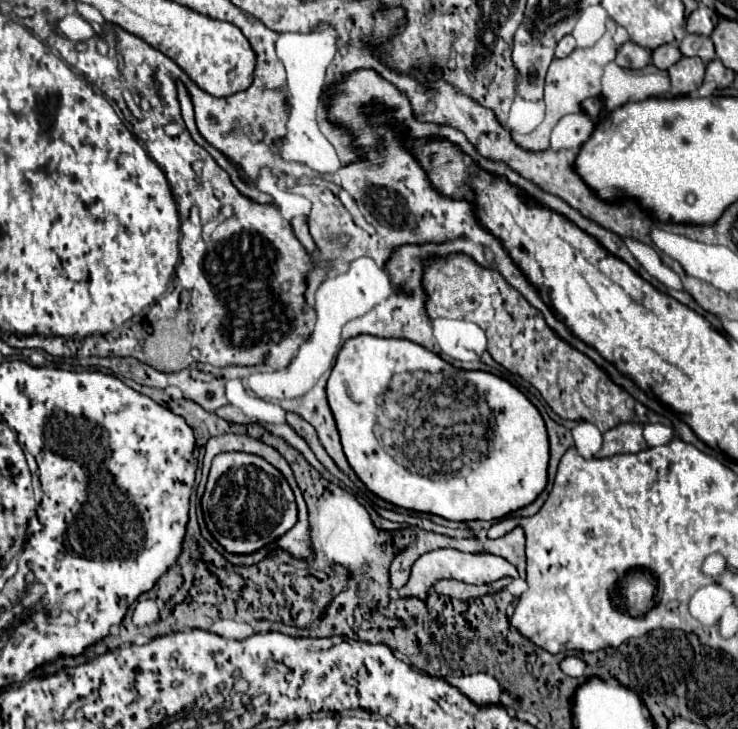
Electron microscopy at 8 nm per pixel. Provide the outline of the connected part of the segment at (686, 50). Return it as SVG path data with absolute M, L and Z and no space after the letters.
M686 35L682 41L680 41L680 51L682 51L682 55L686 55L686 57L700 57L704 63L708 63L708 61L712 61L716 55L714 55L714 45L712 45L712 41L710 41L710 37L706 37L706 35Z

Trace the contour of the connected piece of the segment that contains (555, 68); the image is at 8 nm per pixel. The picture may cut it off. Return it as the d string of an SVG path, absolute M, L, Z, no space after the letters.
M608 19L606 23L606 33L602 35L602 39L588 47L588 49L574 49L570 55L562 57L562 59L554 59L550 63L548 75L546 75L546 85L544 85L544 103L546 103L546 117L544 121L528 135L518 135L512 133L512 139L522 145L524 149L530 151L542 151L550 147L550 131L554 129L554 125L568 113L578 113L582 109L582 101L588 97L596 97L600 93L600 79L602 79L602 71L604 67L614 61L616 57L616 43L614 43L614 31L616 31L616 23L612 19Z

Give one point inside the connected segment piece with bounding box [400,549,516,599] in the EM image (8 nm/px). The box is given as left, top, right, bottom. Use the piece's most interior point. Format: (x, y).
(483, 568)

